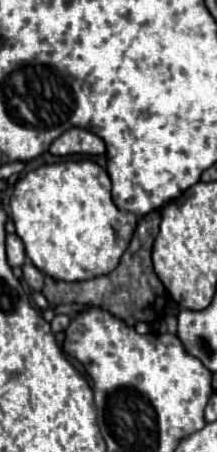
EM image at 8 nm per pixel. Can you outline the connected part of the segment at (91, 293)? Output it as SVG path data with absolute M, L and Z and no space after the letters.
M161 208L149 212L143 216L137 224L137 230L133 234L133 240L129 248L125 250L119 266L103 276L95 276L91 280L83 282L61 282L51 276L45 276L43 284L43 296L49 300L49 304L69 304L69 302L81 302L81 304L95 304L101 306L103 310L115 314L117 318L123 318L127 324L135 322L153 322L155 318L165 314L167 308L167 292L157 278L153 264L151 264L151 246L153 240L159 232L159 222L161 222Z

